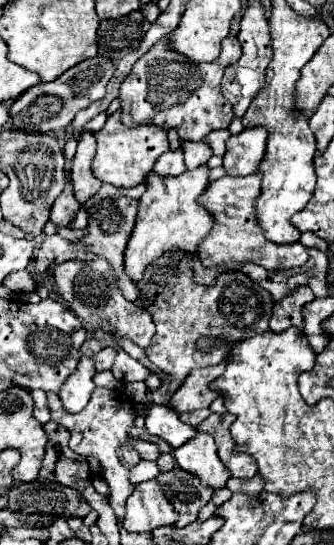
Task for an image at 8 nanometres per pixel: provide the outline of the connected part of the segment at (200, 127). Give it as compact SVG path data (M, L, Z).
M166 35L138 59L132 73L124 79L120 87L122 123L128 127L142 123L154 123L164 129L174 127L182 141L202 141L210 131L228 127L234 113L222 95L222 77L226 67L238 61L238 57L240 45L234 35L228 35L222 41L222 51L212 63L194 63L188 57L182 57L182 53L172 49Z

